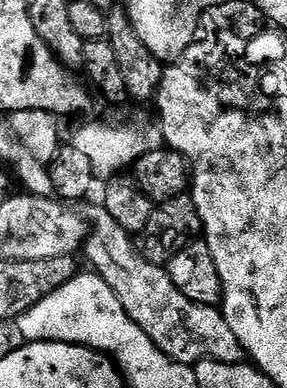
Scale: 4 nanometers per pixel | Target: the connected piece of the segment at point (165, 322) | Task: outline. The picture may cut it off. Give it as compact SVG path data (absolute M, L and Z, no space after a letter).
M102 206L86 212L90 231L86 241L86 253L92 259L91 267L103 278L106 286L118 294L118 302L146 330L146 334L158 346L158 350L180 364L195 365L201 358L239 364L245 359L244 347L234 338L234 330L226 322L223 311L211 304L199 304L170 282L167 267L150 262L134 243L133 233L128 232Z

